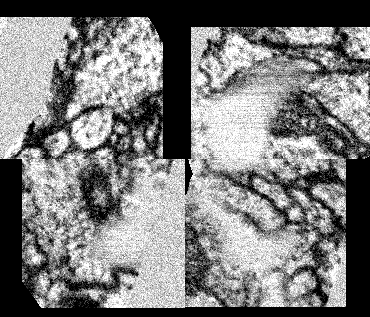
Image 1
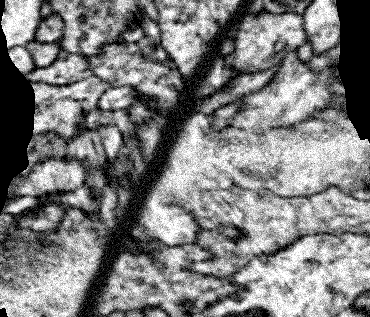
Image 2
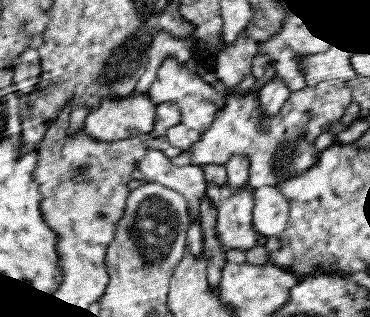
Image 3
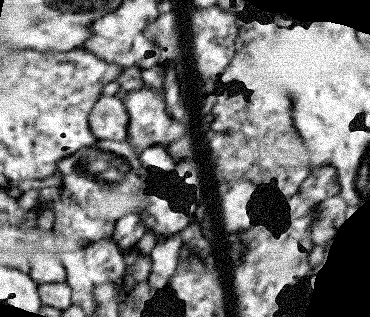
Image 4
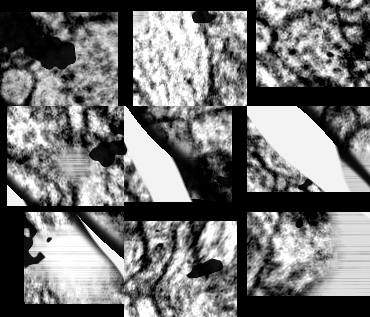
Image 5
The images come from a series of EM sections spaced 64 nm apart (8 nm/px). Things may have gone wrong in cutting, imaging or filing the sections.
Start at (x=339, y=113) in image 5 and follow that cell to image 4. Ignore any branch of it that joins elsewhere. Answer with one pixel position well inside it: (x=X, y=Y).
(x=181, y=148)

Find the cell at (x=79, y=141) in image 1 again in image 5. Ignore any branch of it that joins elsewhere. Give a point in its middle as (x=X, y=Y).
(x=16, y=83)

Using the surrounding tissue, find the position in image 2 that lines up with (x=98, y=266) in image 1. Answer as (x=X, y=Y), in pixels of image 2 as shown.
(x=217, y=285)

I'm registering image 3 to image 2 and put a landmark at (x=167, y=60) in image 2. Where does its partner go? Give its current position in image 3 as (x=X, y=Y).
(x=303, y=155)

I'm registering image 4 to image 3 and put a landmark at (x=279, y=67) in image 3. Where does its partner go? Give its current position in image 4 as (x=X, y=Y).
(x=128, y=254)

